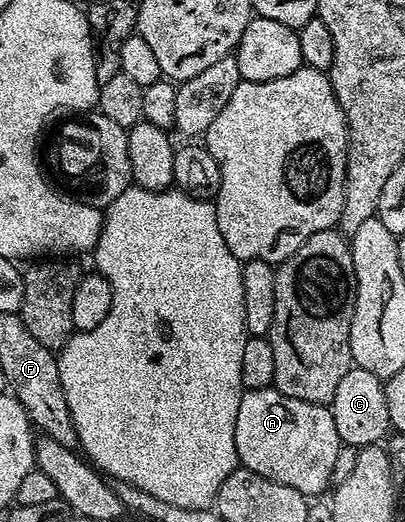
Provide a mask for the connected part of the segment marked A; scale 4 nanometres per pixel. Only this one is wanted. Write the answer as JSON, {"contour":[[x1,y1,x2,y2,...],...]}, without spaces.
{"contour":[[273,386,245,391,242,402,238,402,238,419,234,421,234,446,239,467,254,470,254,474,262,474,262,478,282,482,282,486,294,486,294,490,306,497,320,498,332,484,334,461,338,458,341,443,331,407,290,398]]}

